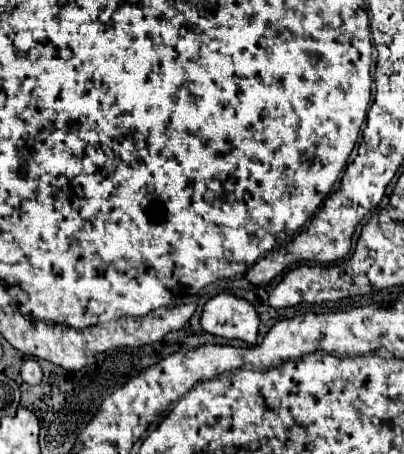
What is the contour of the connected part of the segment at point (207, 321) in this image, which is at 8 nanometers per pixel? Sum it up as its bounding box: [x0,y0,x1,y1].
[201,292,259,344]

